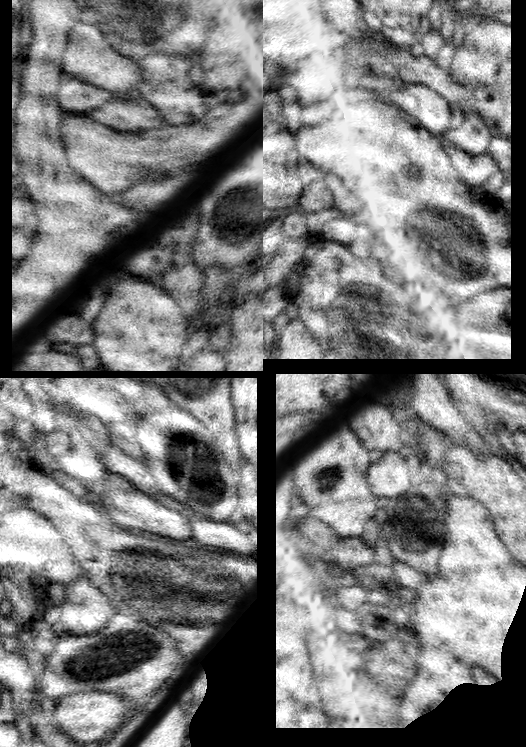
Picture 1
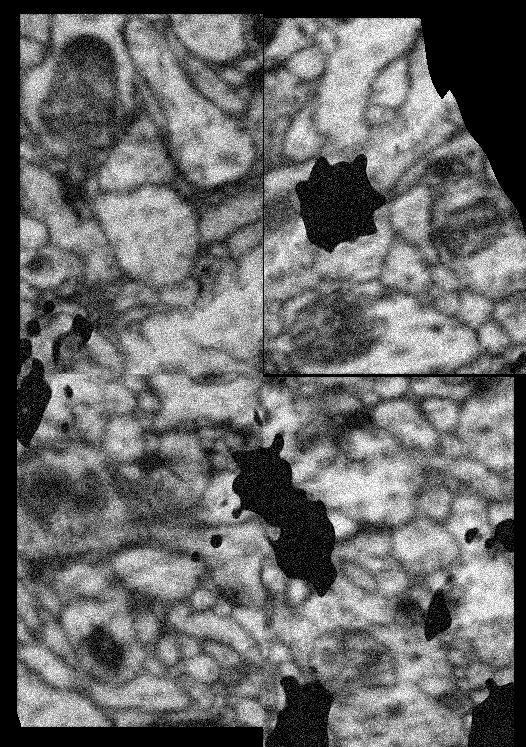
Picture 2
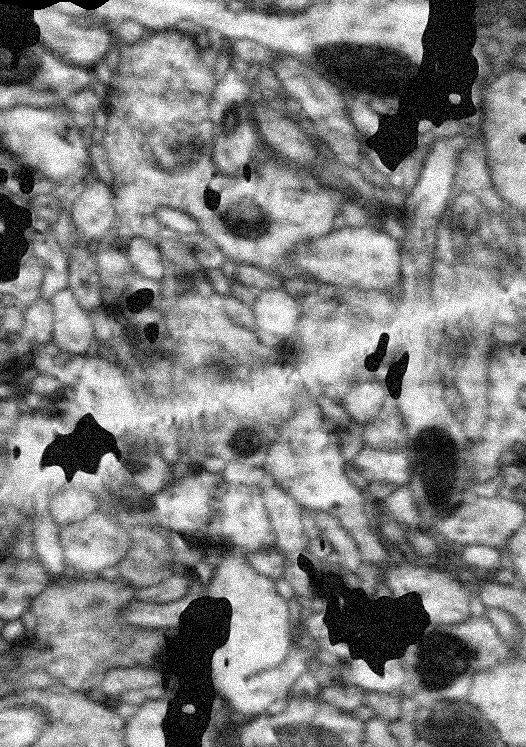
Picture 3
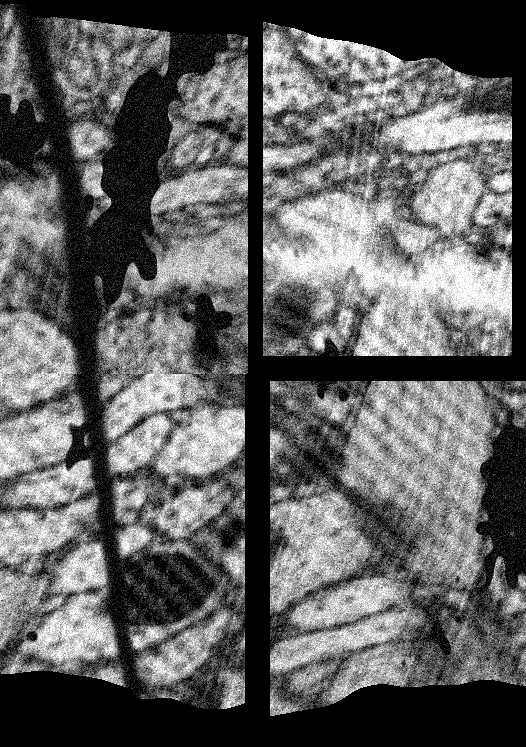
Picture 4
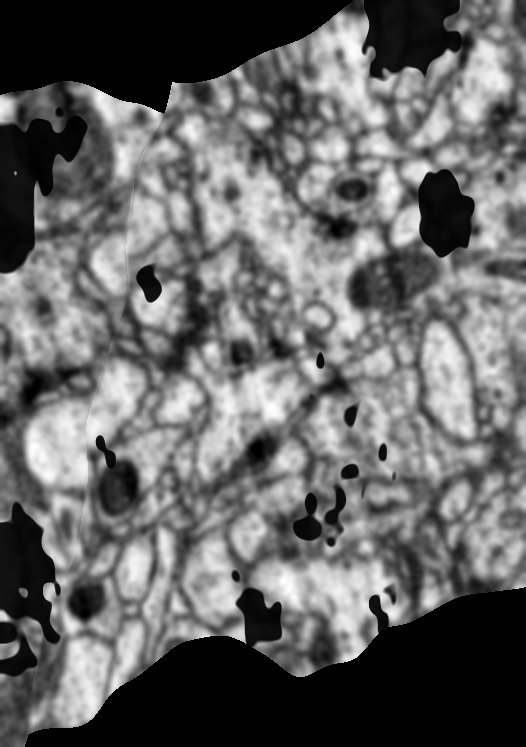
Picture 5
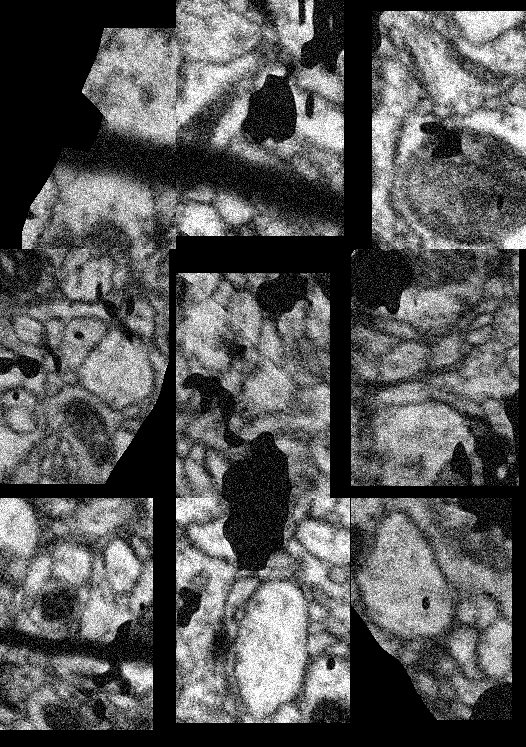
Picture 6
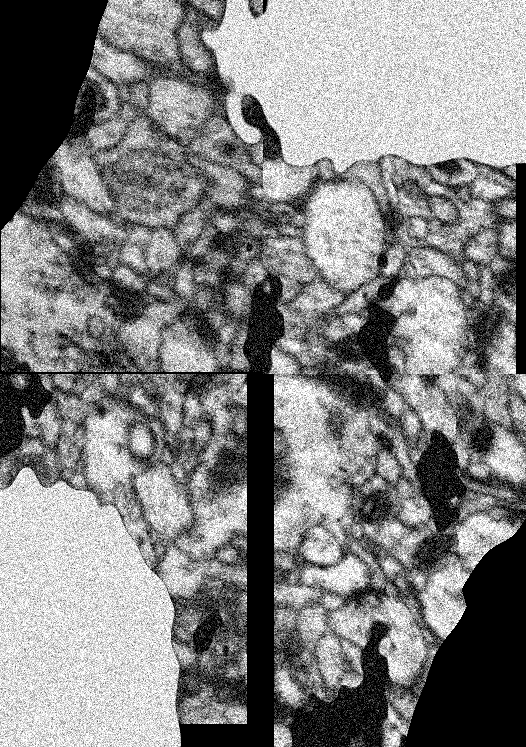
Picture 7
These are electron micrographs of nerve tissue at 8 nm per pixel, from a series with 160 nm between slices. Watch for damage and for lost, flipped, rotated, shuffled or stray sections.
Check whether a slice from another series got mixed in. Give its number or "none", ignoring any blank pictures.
4

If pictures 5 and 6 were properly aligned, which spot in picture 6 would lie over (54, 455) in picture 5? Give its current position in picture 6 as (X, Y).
(478, 30)

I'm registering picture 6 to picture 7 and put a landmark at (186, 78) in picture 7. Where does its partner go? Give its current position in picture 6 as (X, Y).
(78, 309)

